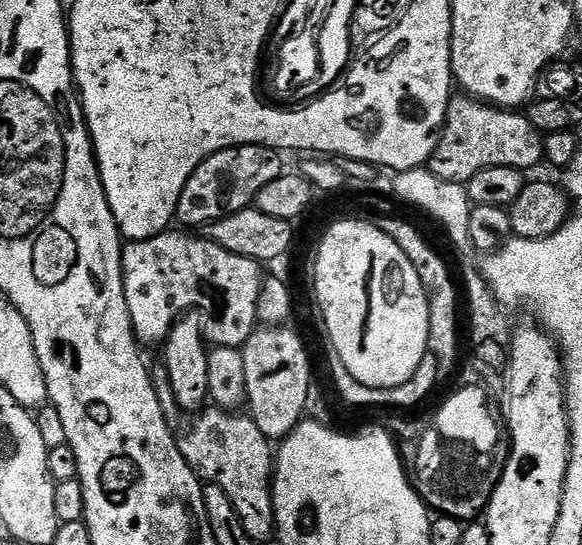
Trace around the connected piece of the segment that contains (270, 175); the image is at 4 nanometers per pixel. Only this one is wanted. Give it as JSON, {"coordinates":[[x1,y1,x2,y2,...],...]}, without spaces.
{"coordinates":[[243,144,237,148,227,148,221,152,215,152,212,156,207,156,204,161,190,174,186,186,182,190,182,198,178,198,176,207,176,220,185,229,196,230,201,226,207,226,226,218,235,212,241,212,243,208,251,208,256,203,256,195,262,190,262,186,274,182,285,171,284,164,280,161,281,153,274,148,263,148,261,144]]}

